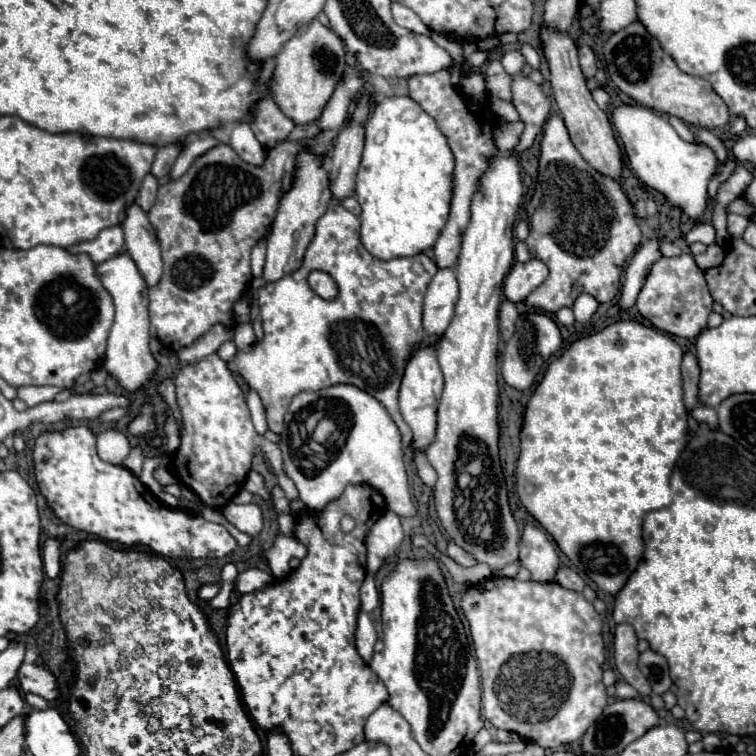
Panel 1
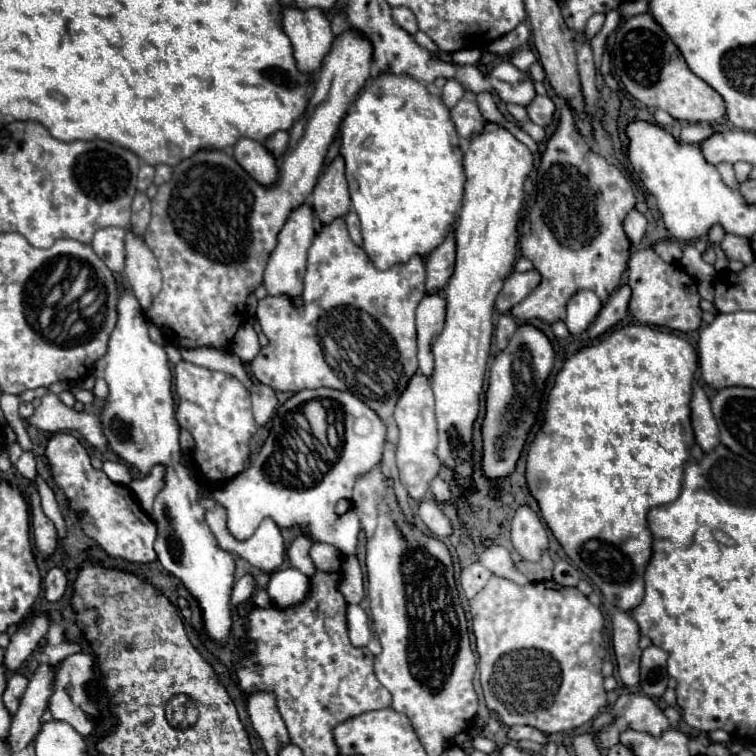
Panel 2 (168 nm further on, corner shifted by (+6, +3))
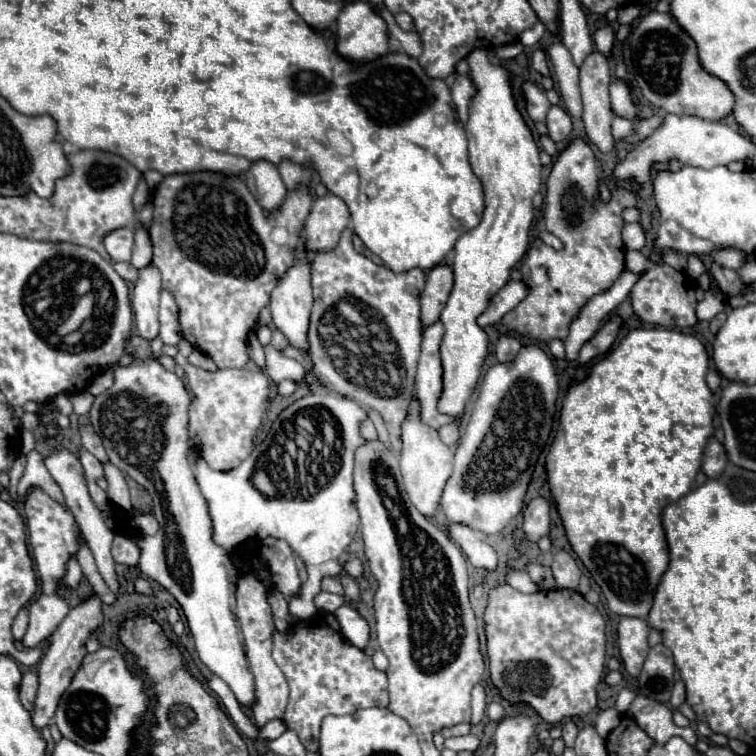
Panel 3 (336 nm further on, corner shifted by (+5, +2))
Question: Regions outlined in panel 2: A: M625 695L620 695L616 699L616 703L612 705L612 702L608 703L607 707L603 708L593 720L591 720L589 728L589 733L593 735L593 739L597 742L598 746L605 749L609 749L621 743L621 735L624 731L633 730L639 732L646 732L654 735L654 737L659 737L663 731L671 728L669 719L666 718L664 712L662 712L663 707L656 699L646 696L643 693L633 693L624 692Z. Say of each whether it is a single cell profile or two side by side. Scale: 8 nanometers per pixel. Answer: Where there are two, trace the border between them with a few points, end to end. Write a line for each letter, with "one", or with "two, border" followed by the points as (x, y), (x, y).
A: one

